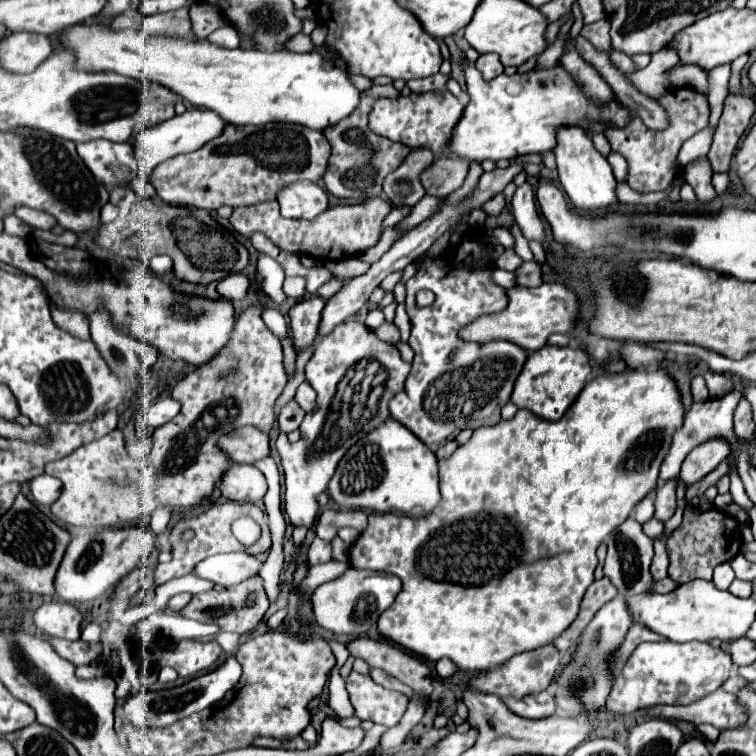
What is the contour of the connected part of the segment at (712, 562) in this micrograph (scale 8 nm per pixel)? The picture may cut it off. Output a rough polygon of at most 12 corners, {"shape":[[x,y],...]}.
{"shape":[[708,509],[684,513],[666,541],[668,577],[712,581],[740,553],[738,521]]}

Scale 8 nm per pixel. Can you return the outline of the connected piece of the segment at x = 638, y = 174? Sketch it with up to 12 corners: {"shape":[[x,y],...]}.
{"shape":[[680,87],[656,99],[666,129],[640,117],[604,131],[638,193],[666,191],[686,139],[708,125],[706,95]]}

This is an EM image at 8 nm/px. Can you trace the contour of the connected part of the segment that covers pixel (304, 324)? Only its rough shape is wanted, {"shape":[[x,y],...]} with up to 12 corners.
{"shape":[[312,295],[290,307],[296,349],[316,339],[326,303]]}

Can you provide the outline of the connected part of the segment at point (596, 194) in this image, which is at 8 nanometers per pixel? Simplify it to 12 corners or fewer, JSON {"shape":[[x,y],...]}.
{"shape":[[560,127],[560,183],[576,209],[618,201],[606,157],[582,127]]}

